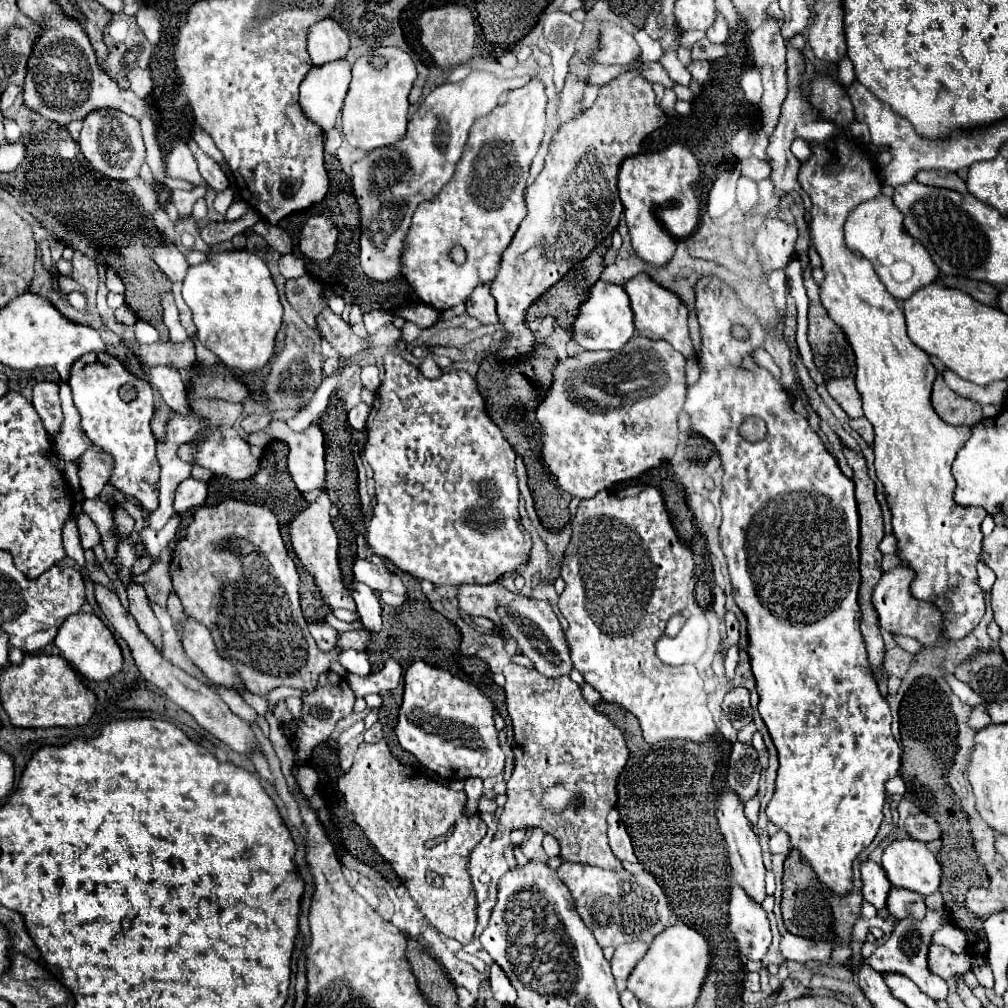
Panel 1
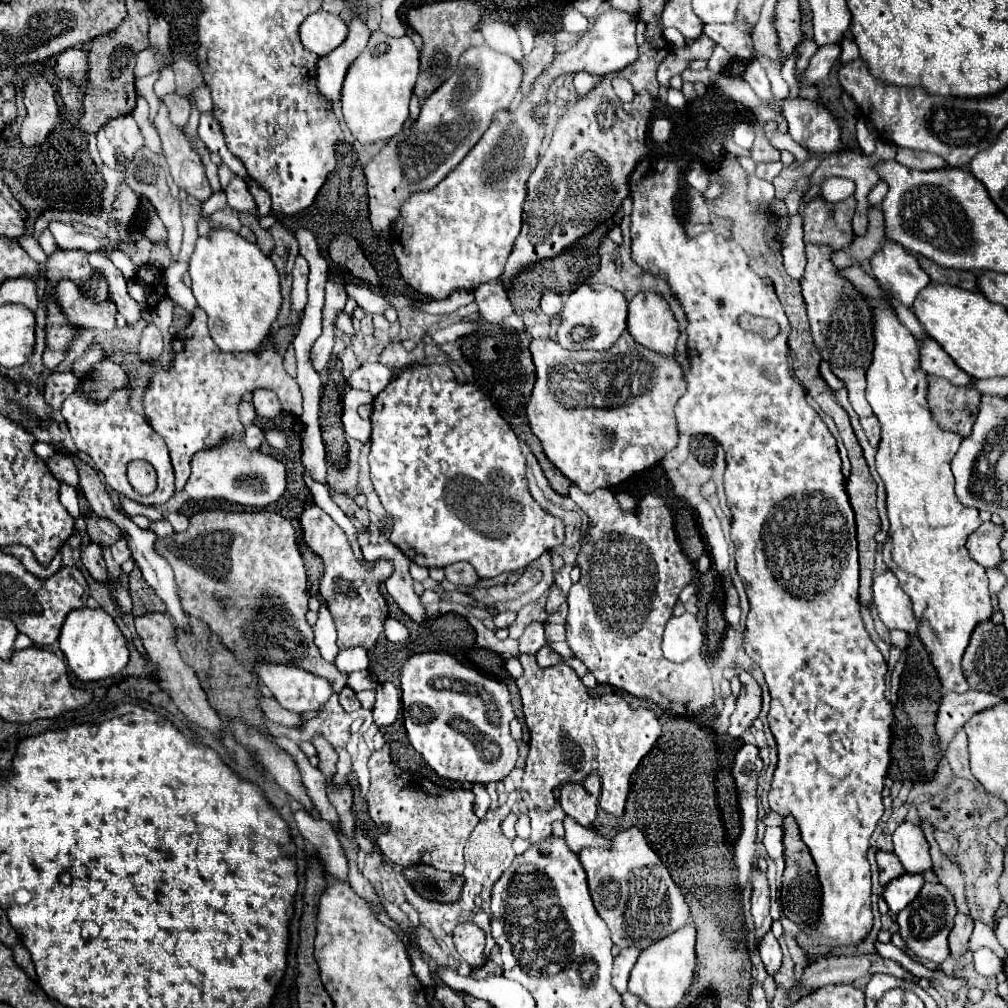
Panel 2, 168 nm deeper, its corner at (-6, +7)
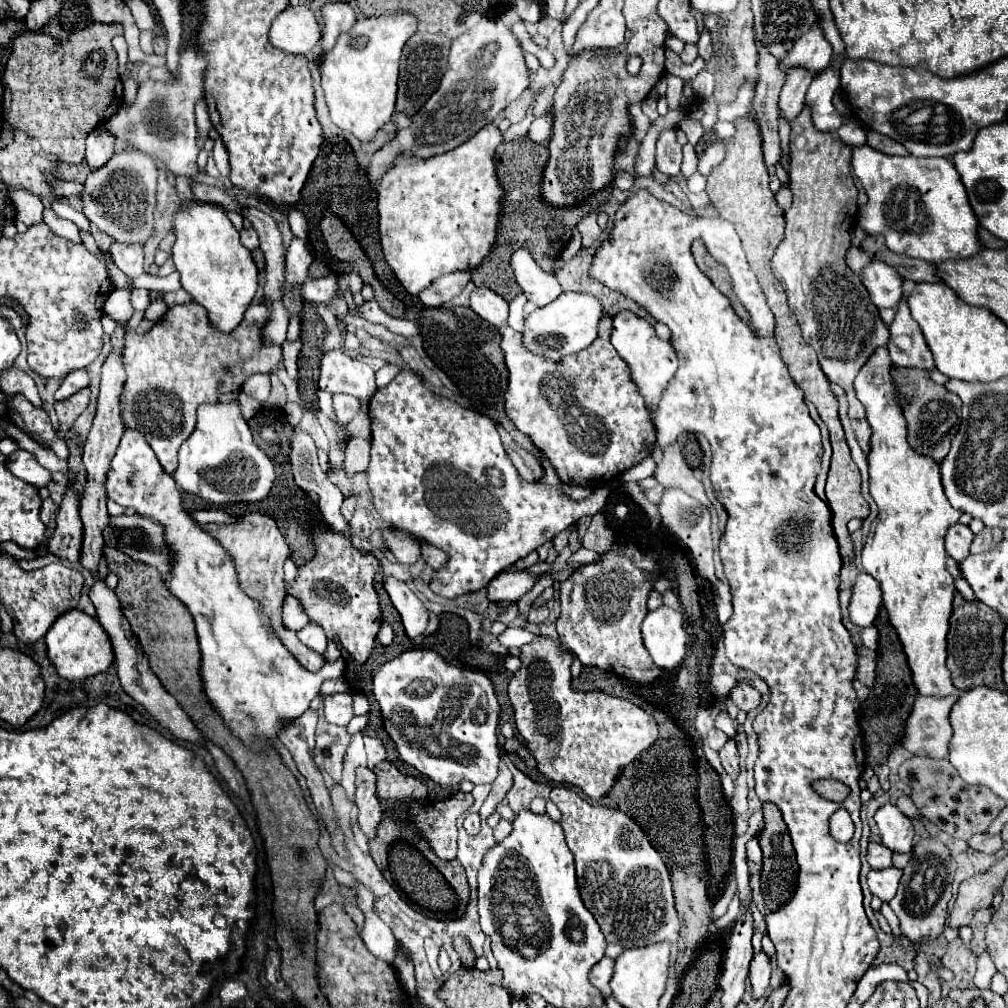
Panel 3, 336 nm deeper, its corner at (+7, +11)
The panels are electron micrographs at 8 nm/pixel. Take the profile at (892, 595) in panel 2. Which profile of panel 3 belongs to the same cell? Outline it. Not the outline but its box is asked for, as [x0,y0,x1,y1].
[849,573,883,627]

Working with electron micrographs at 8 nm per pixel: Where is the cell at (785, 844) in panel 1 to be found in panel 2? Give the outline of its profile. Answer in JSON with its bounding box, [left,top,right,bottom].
[762,827,782,859]

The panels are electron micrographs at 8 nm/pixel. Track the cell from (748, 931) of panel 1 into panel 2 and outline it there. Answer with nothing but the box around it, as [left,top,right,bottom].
[760,931,782,977]

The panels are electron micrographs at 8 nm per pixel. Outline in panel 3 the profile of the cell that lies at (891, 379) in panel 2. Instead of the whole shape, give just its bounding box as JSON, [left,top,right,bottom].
[855,347,961,697]

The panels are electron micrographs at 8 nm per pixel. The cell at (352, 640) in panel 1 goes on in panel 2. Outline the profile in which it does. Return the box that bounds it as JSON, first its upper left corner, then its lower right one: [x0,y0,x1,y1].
[302,505,394,647]

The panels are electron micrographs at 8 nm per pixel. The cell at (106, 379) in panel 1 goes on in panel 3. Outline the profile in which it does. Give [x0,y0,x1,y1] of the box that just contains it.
[105,429,345,743]

